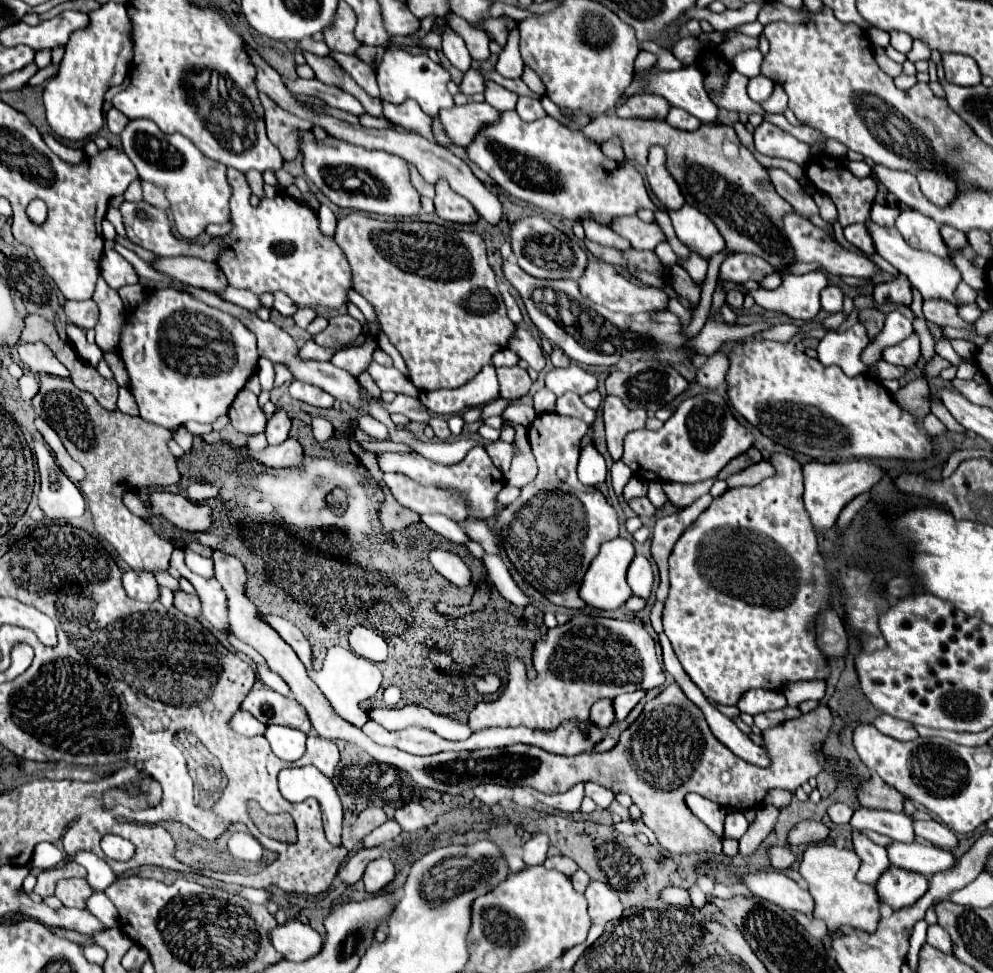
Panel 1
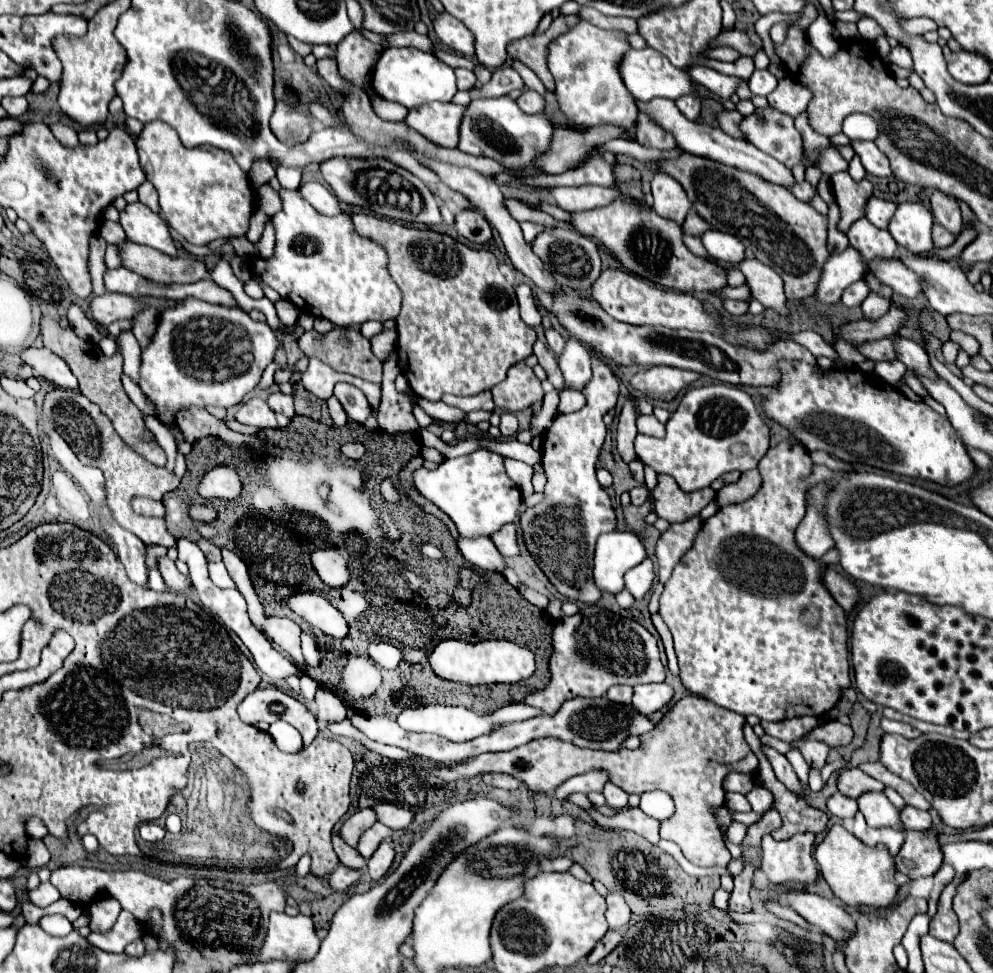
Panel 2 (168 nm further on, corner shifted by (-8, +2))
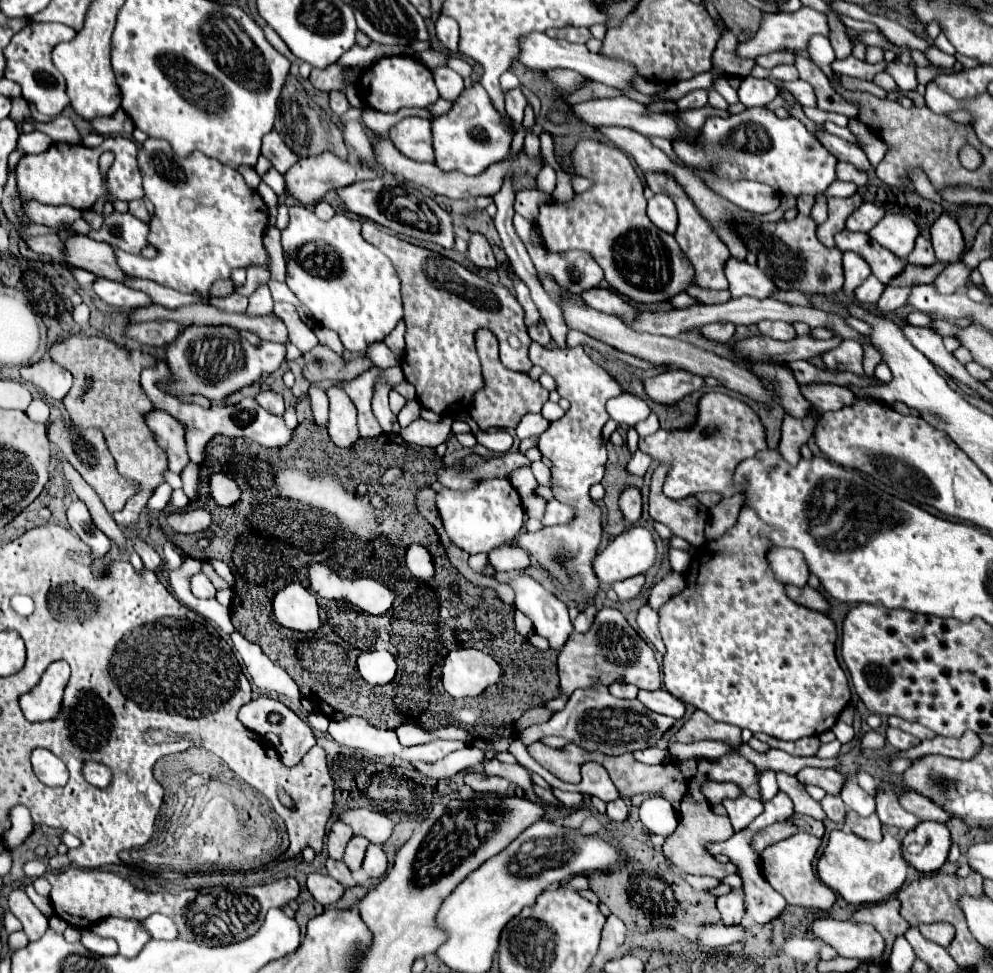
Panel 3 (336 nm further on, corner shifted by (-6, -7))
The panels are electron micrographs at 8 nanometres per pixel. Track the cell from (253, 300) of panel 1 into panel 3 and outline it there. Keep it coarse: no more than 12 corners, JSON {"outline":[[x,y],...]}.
{"outline":[[96,279],[94,293],[110,307],[152,305],[150,295],[124,283]]}

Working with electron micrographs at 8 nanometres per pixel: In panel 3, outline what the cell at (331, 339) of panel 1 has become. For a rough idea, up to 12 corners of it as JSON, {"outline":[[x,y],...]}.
{"outline":[[316,345],[300,359],[308,381],[352,381],[372,367],[364,355]]}

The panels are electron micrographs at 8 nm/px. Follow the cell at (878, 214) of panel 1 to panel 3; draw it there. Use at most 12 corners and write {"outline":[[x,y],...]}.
{"outline":[[862,203],[846,229],[868,233],[884,217],[884,209]]}

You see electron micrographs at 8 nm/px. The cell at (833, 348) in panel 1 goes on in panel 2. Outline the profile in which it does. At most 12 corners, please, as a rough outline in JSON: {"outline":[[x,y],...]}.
{"outline":[[870,292],[862,302],[864,318],[878,320],[892,306],[890,298]]}

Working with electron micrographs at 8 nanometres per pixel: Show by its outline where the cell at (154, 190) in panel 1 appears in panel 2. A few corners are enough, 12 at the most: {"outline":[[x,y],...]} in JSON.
{"outline":[[150,182],[138,188],[138,202],[160,212],[158,192]]}

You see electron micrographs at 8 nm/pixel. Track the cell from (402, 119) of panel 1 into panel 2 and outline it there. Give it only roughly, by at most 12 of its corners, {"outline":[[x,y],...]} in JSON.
{"outline":[[372,94],[372,106],[382,120],[402,120],[408,110]]}

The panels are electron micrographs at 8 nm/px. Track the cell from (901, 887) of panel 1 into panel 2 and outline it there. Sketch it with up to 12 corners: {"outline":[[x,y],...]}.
{"outline":[[906,832],[896,868],[910,878],[942,864],[938,832]]}

